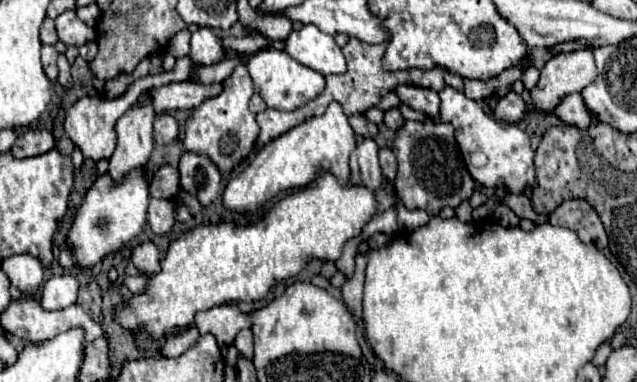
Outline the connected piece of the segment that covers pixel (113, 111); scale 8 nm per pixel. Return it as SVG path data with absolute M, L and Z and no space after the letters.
M182 57L176 61L176 69L170 73L160 73L160 75L146 75L142 79L136 79L130 89L118 97L118 99L92 99L92 97L84 97L80 101L76 101L68 111L66 111L66 121L64 121L64 131L68 133L70 141L82 151L82 155L86 159L110 159L114 149L116 149L116 135L114 135L114 123L136 103L136 99L152 87L160 87L160 85L168 85L174 81L188 81L190 75L198 69L198 65L192 61L192 57Z

